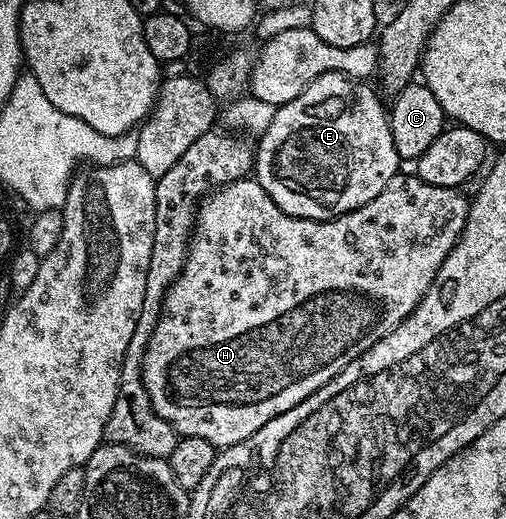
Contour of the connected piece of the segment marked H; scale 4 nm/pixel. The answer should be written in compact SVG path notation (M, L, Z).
M251 176L239 178L235 182L226 182L224 186L212 189L199 204L199 212L195 216L195 229L187 248L187 262L167 290L163 301L163 314L157 320L157 328L149 340L147 351L143 353L143 386L157 416L161 416L170 426L176 427L182 437L209 440L209 444L216 448L232 446L253 436L253 432L269 424L269 420L301 404L301 400L305 400L310 394L317 392L317 388L321 388L333 376L337 376L345 365L345 359L356 349L354 346L358 342L366 343L376 333L374 330L378 326L393 328L398 322L406 320L419 307L419 301L425 296L428 288L435 283L435 277L445 256L449 256L465 228L469 209L468 195L459 194L463 192L458 189L434 186L423 182L417 176L410 177L400 177L394 184L383 189L376 198L369 200L369 204L350 210L340 218L331 218L328 222L294 218L281 212L281 208L273 204L269 192L265 192L265 188L261 188L261 184Z

